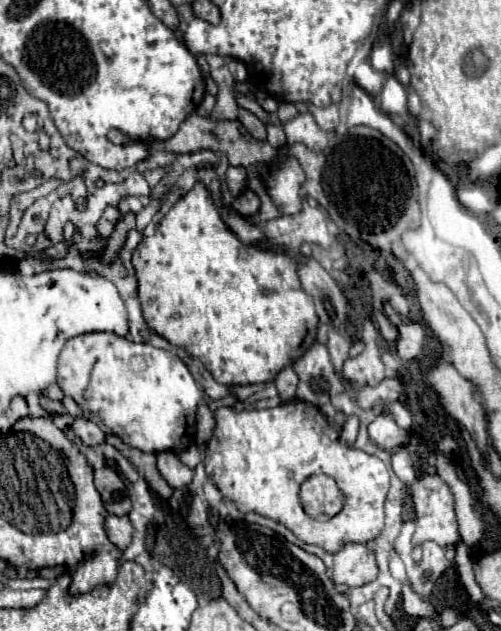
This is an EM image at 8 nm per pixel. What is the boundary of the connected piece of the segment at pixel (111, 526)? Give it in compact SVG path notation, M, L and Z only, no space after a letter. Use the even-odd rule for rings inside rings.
M107 516L105 518L105 532L109 540L119 548L125 550L131 544L131 532L133 526L127 516Z

